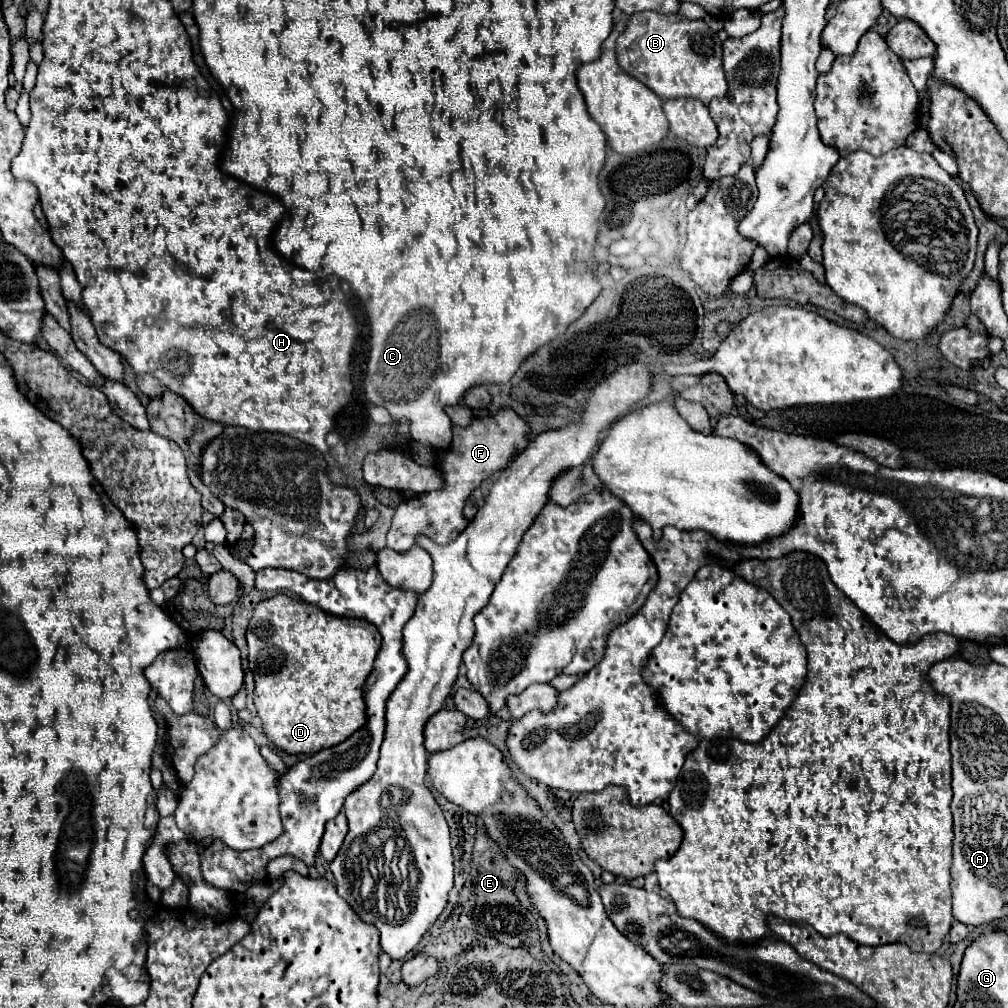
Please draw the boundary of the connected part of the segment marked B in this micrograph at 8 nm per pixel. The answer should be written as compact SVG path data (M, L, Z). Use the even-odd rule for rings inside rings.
M651 10L635 12L617 38L615 52L619 66L655 90L663 100L697 98L709 104L713 98L727 94L721 40L705 20L687 20L679 14L659 14Z

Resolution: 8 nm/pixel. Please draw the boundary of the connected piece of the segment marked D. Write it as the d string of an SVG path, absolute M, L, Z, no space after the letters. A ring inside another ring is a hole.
M277 594L257 604L247 644L249 668L255 674L253 702L275 748L313 754L341 744L365 726L363 684L381 650L381 634L371 622L339 618L301 598Z

